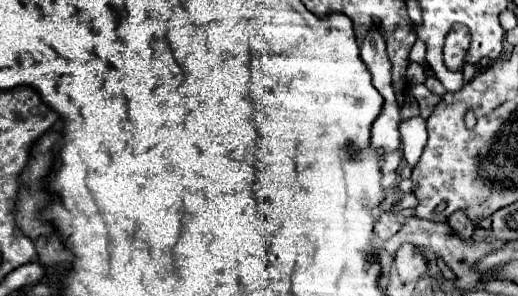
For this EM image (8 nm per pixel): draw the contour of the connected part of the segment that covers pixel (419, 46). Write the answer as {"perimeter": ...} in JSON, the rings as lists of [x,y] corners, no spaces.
{"perimeter":[[[417,39],[416,43],[413,45],[409,59],[410,61],[417,62],[422,66],[427,65],[426,62],[426,45],[423,41]]]}

